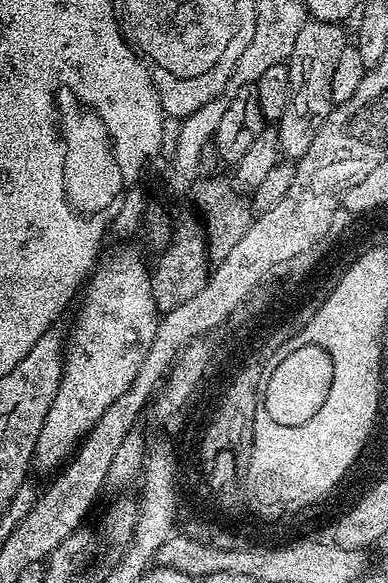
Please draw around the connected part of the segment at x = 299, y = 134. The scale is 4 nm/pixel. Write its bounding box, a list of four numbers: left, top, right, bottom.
[276,20,348,160]

